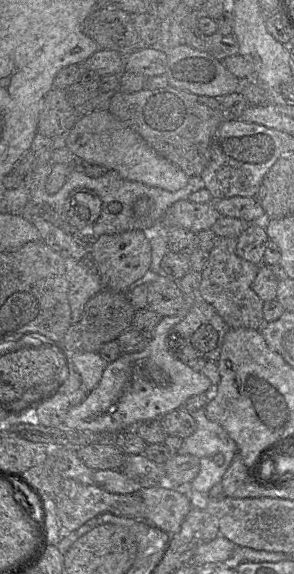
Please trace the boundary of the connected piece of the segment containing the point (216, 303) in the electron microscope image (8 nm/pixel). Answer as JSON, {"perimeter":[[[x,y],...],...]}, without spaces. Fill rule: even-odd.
{"perimeter":[[[223,237],[210,250],[209,259],[201,272],[198,297],[212,305],[229,329],[260,330],[264,324],[264,302],[253,290],[253,282],[259,266],[237,255],[237,238]]]}

